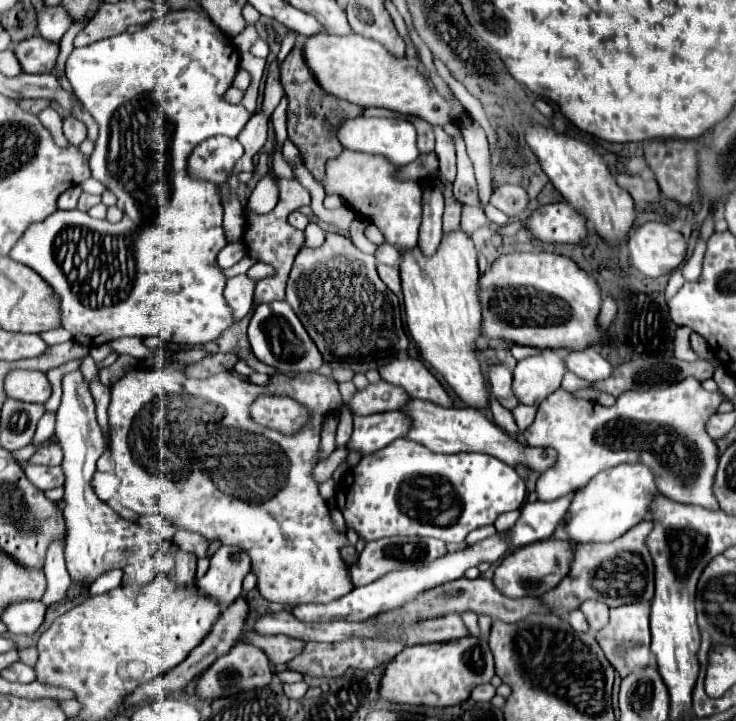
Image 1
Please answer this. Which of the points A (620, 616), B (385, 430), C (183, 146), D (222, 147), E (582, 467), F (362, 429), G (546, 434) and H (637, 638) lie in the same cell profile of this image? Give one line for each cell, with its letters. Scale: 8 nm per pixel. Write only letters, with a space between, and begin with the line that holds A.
A H
B F
C
D
E G

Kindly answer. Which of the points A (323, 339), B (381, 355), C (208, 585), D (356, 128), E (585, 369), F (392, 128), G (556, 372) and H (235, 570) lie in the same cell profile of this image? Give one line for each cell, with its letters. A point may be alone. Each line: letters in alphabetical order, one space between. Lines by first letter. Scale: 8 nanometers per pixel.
A B
C H
D F
E
G

